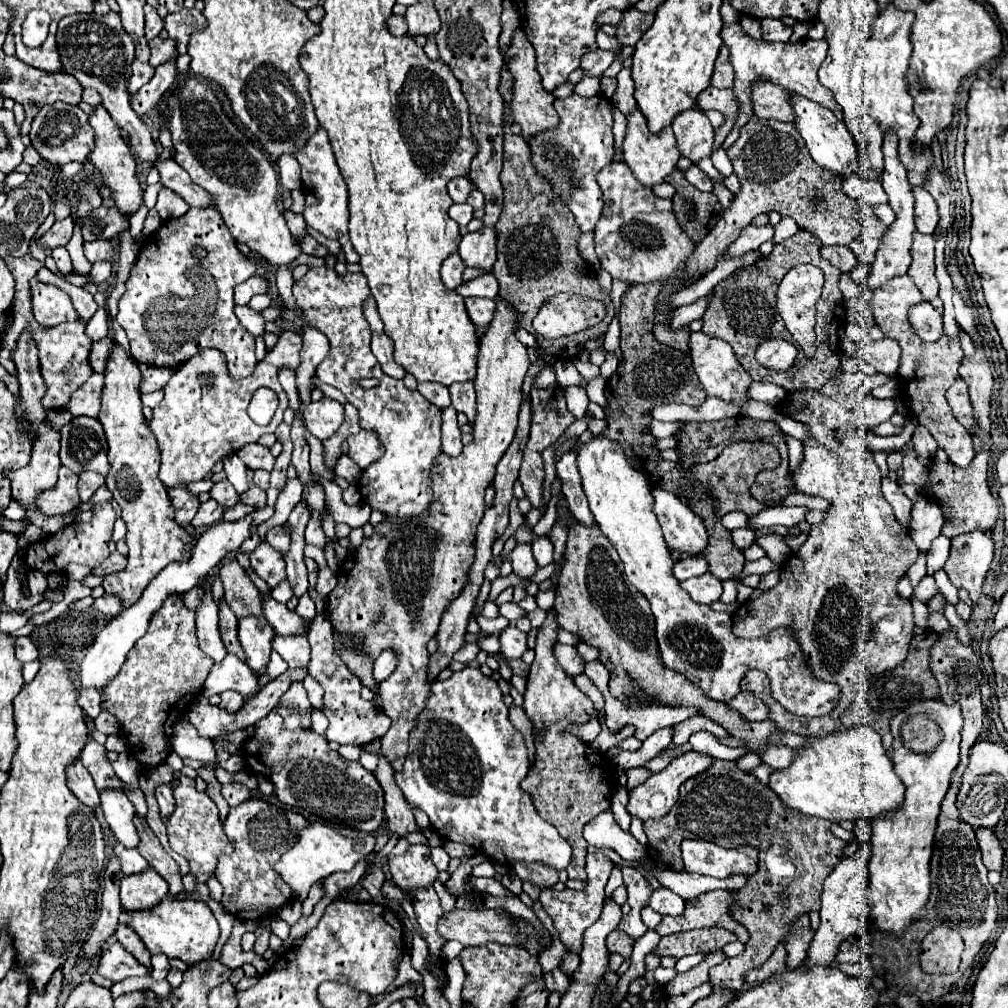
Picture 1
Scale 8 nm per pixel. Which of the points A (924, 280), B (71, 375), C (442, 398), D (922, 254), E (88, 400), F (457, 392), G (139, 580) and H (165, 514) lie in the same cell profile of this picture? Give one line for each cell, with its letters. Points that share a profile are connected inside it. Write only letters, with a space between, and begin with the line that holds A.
A D
B
C
E
F
G H

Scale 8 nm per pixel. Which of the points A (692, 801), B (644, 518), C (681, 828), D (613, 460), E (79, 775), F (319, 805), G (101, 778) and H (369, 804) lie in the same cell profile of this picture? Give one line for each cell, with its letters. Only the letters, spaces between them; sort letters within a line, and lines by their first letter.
A C
B D
E
F H
G

